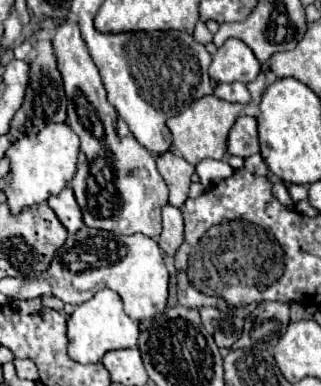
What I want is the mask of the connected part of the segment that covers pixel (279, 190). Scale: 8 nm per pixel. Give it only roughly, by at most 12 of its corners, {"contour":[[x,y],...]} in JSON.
{"contour":[[281,180],[273,183],[272,193],[280,203],[295,208],[288,187]]}

